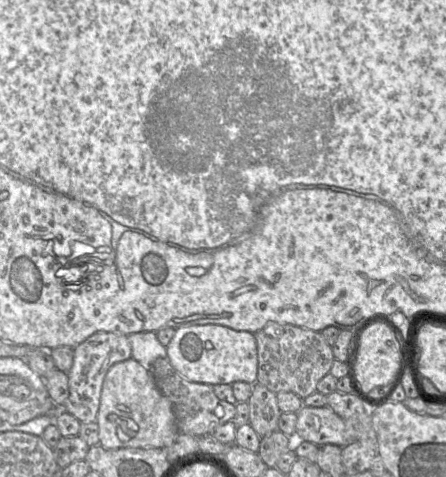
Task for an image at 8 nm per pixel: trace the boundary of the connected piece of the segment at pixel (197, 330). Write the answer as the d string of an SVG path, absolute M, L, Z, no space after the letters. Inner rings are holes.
M220 324L180 326L175 329L166 351L173 368L188 381L210 385L257 382L258 352L254 333Z

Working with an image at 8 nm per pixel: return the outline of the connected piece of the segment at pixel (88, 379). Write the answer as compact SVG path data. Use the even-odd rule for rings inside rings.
M96 332L77 345L73 352L73 363L67 373L69 396L64 402L64 409L81 423L96 422L105 376L111 366L132 358L131 345L123 333Z

